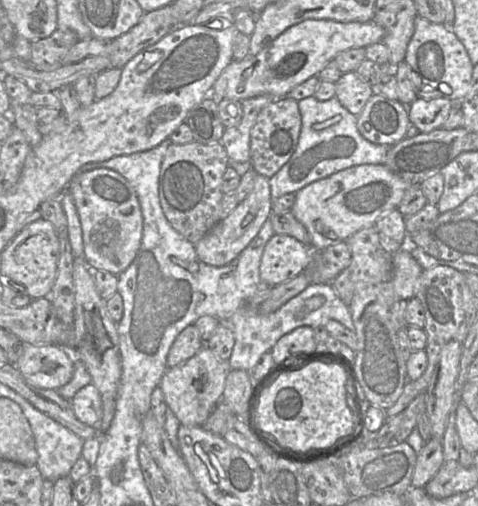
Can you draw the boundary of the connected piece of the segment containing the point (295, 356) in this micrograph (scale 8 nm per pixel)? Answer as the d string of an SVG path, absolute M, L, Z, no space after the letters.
M300 326L283 335L270 353L275 363L287 359L293 365L300 365L304 362L307 353L316 348L314 329L310 326Z

